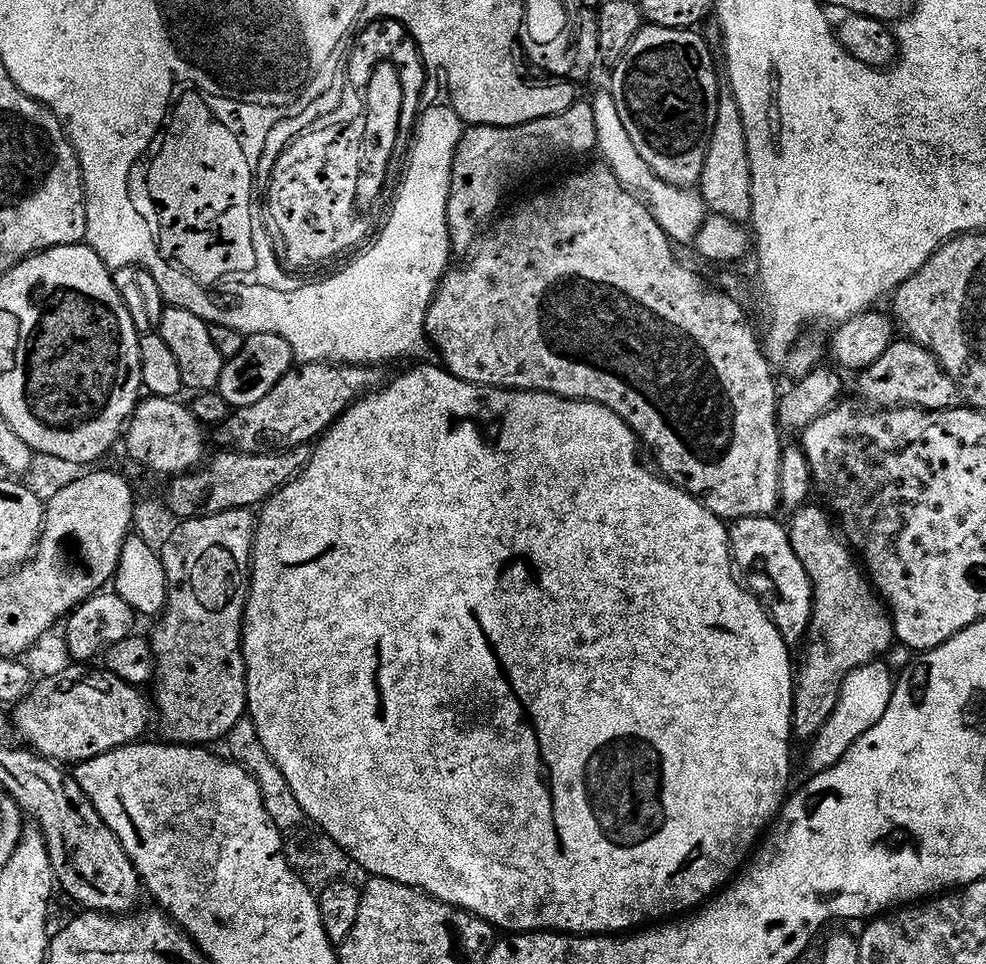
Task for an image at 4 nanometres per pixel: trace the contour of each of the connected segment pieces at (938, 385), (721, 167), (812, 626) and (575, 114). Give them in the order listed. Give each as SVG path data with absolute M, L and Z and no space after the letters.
M902 338L893 341L880 357L880 402L893 402L895 407L940 411L955 407L959 400L959 385L925 345Z
M724 86L720 89L718 118L710 138L704 169L700 175L698 194L704 200L709 213L725 215L735 223L747 225L752 219L752 197L754 179L748 165L748 143L744 133L744 123L738 110L738 102L732 96L732 89Z
M804 506L791 517L788 537L792 540L794 554L806 566L806 574L812 583L812 620L808 623L808 635L803 641L804 665L799 665L794 676L794 699L792 701L792 731L797 741L811 741L830 718L840 687L850 670L870 664L883 657L888 643L893 643L892 617L886 611L879 595L874 591L867 575L862 571L857 557L842 539L837 525L830 519L823 507Z
M577 102L570 110L557 116L547 116L529 124L519 124L514 128L482 127L471 125L459 140L455 162L452 167L450 195L447 198L447 228L448 236L455 251L469 251L475 247L480 228L498 210L504 190L509 182L519 172L548 160L551 156L564 156L569 152L572 156L580 156L583 152L593 151L596 148L596 127L594 126L594 110L591 103Z

